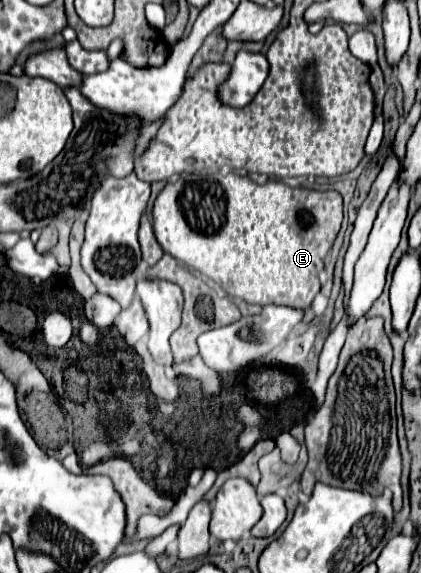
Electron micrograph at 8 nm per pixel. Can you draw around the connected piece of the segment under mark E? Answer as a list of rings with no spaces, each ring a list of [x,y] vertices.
[[[182,173],[180,179],[176,183],[166,183],[166,187],[162,189],[162,193],[158,195],[156,203],[154,203],[154,235],[156,241],[160,243],[160,247],[172,255],[174,259],[178,259],[180,263],[186,263],[188,267],[200,271],[202,275],[210,277],[212,281],[216,281],[230,297],[238,297],[244,299],[246,303],[256,303],[256,305],[286,305],[286,307],[294,307],[294,309],[302,309],[306,311],[312,303],[312,299],[316,297],[316,293],[320,291],[320,273],[324,269],[324,257],[330,253],[334,239],[340,231],[342,225],[342,195],[338,191],[308,191],[308,189],[292,189],[288,185],[284,185],[282,181],[268,181],[264,185],[254,183],[250,177],[240,177],[236,173]]]

